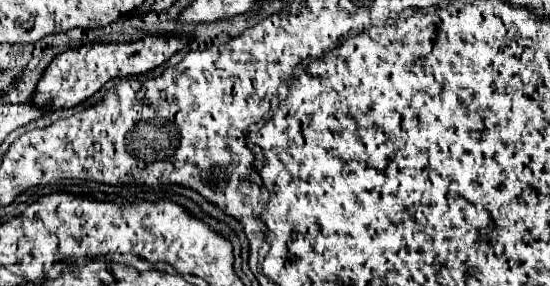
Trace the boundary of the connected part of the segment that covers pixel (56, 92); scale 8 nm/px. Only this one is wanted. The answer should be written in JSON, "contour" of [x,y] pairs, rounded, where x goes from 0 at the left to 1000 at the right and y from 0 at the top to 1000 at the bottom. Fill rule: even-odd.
{"contour":[[[264,122],[245,150],[158,150],[144,171],[118,178],[104,192],[78,248],[78,269],[71,276],[56,346],[64,346],[64,360],[93,360],[93,388],[85,395],[107,381],[129,381],[169,339],[198,276],[271,255],[275,241],[300,220],[318,178],[333,171],[336,150],[340,143],[329,129]]]}

